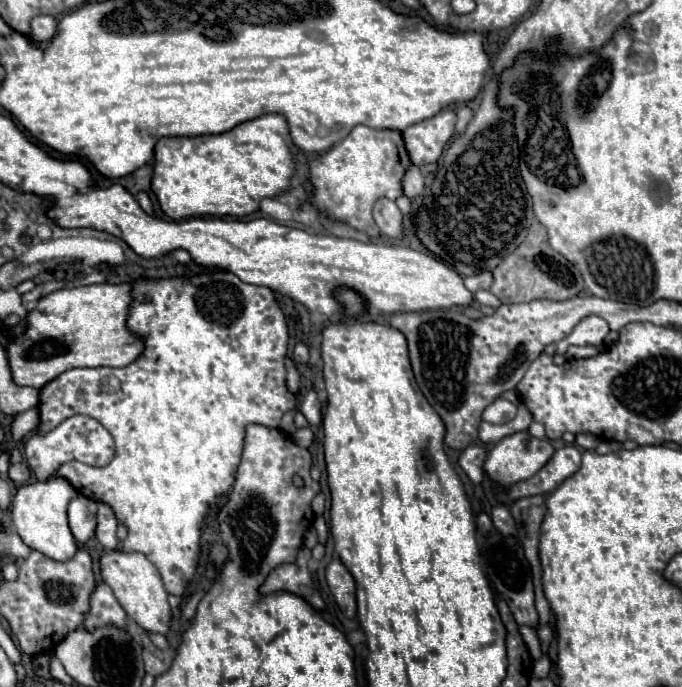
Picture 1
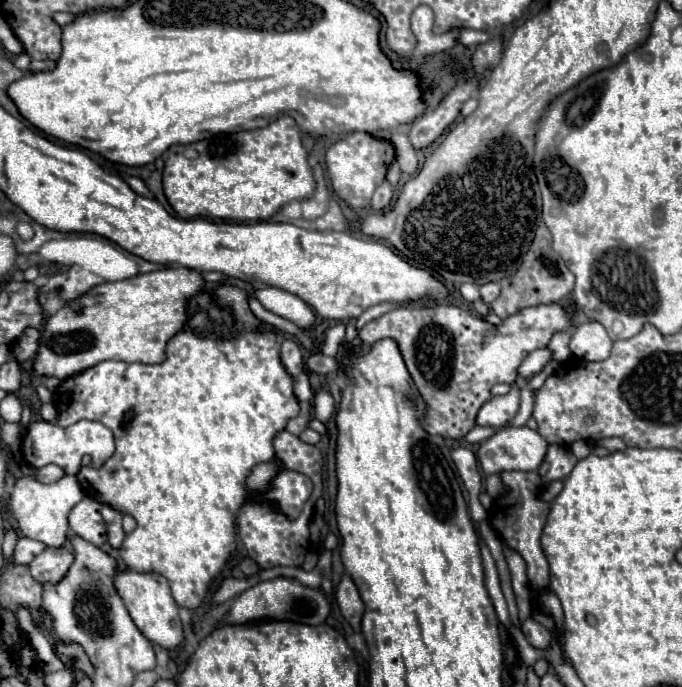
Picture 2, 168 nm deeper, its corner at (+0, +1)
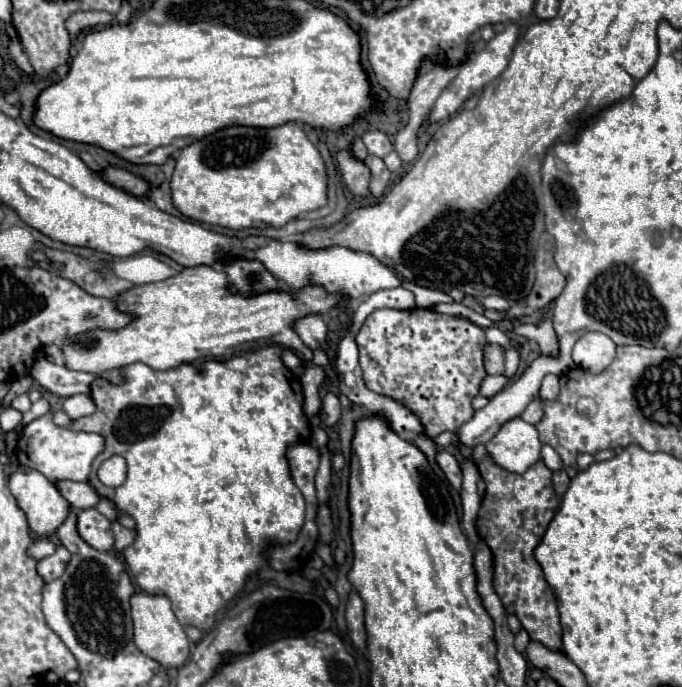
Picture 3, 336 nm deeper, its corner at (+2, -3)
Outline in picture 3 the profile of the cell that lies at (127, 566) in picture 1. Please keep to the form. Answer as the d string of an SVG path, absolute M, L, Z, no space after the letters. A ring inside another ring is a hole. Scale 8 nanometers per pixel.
M134 592L130 598L132 608L132 622L134 622L134 642L136 646L158 664L166 668L182 666L190 654L188 638L184 634L182 624L176 620L170 600L164 594L148 594L148 592Z

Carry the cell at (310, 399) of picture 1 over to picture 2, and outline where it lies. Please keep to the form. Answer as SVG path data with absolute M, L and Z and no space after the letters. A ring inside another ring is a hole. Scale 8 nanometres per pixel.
M318 392L314 396L314 414L320 422L328 422L334 414L334 398L330 392Z

